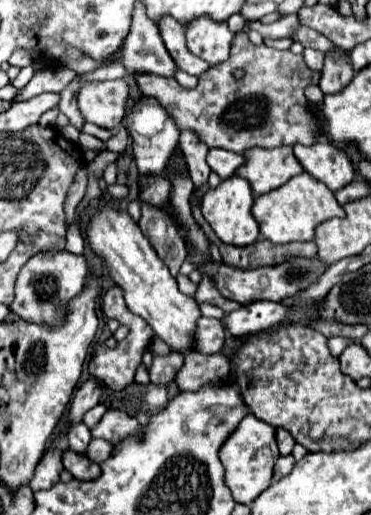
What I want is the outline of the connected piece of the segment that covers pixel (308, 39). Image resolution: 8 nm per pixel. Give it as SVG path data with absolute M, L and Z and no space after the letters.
M303 25L297 27L297 31L295 31L295 35L291 39L299 41L303 47L313 47L313 49L319 49L323 53L333 49L333 43L325 35L319 35L317 31L311 31L309 27L303 27Z

